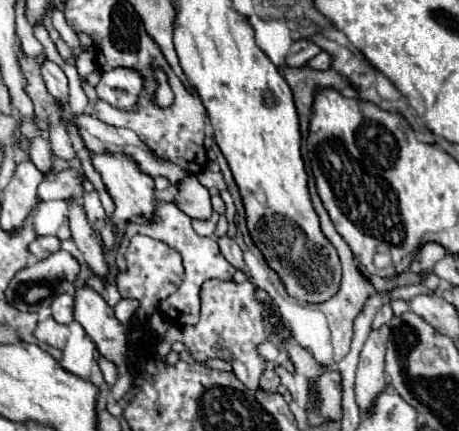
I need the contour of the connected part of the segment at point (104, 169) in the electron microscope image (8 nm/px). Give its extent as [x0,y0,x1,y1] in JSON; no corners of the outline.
[91,153,155,223]

